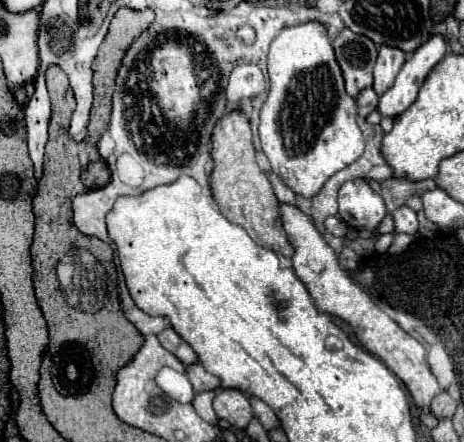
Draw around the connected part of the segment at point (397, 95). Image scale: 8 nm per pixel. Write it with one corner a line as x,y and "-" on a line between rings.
443,34
431,36
421,44
413,54
409,54
403,64
395,84
379,98
379,112
383,116
399,116
405,112
417,98
417,92
431,72
431,68
447,54
447,38

